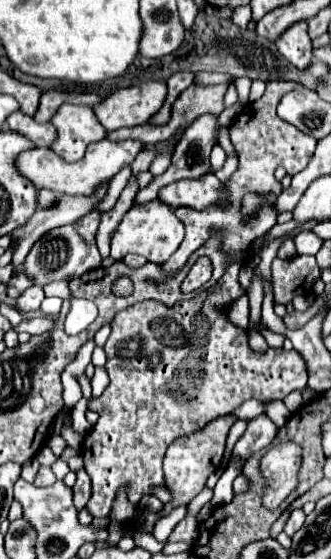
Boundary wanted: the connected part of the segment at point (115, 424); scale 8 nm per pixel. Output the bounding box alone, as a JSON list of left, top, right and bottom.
[81,263,309,517]

